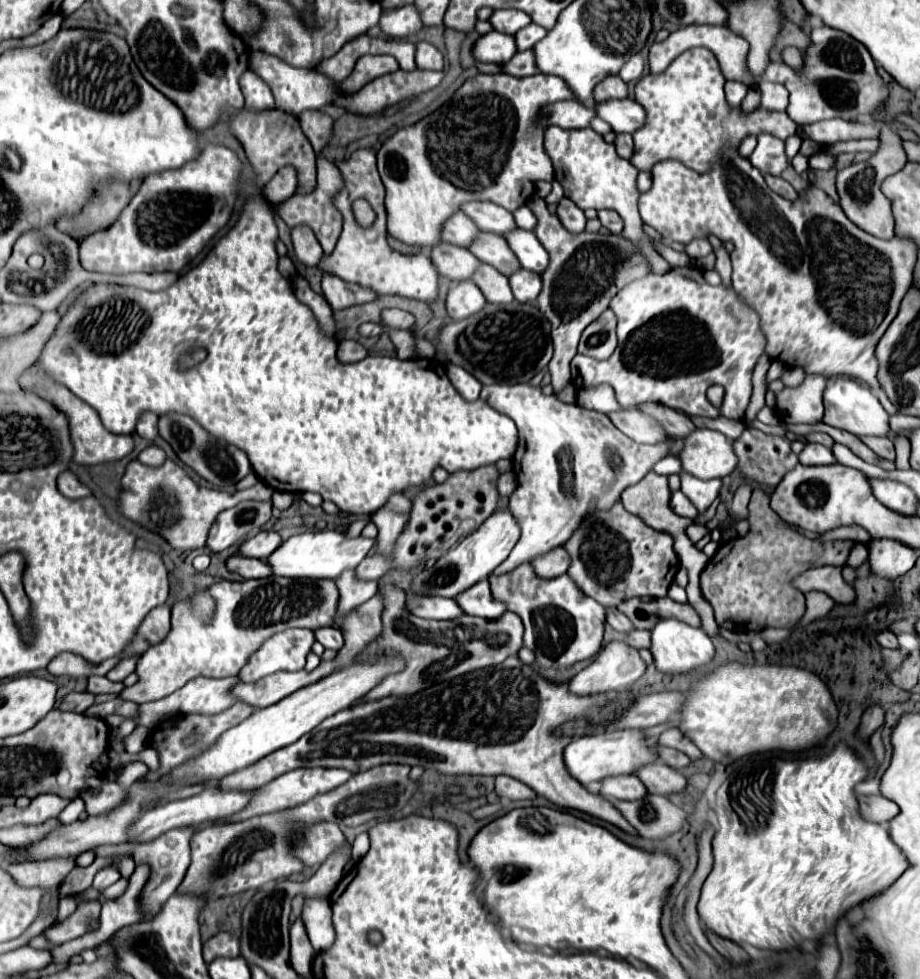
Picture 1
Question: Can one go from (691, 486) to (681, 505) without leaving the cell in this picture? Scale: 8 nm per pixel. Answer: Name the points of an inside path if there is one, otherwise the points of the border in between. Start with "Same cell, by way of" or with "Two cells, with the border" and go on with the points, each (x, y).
Two cells, with the border (680, 489), (696, 505), (699, 515)

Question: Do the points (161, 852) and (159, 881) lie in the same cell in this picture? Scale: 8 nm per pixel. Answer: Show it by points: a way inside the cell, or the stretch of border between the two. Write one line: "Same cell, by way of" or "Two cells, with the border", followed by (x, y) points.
Same cell, by way of (156, 865)

